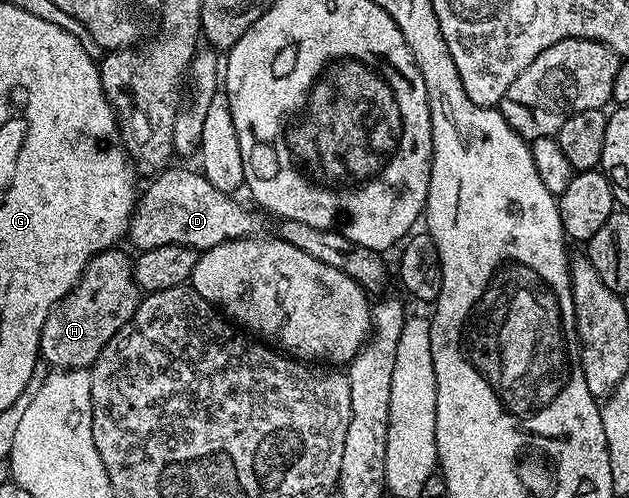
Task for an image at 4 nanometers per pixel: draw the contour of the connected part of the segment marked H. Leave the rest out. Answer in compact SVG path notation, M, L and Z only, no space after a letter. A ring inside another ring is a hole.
M120 248L104 250L88 261L76 287L46 316L40 337L40 358L49 367L56 370L91 367L105 344L132 319L142 297L132 275L132 263L133 259L127 258Z

